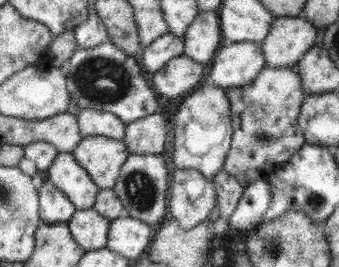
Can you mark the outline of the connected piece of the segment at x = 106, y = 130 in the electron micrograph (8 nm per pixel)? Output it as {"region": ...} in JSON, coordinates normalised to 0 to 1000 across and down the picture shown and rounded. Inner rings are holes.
{"region":[[[242,404],[227,434],[233,483],[251,509],[307,509],[330,524],[360,528],[372,464],[342,431],[301,412]]]}

